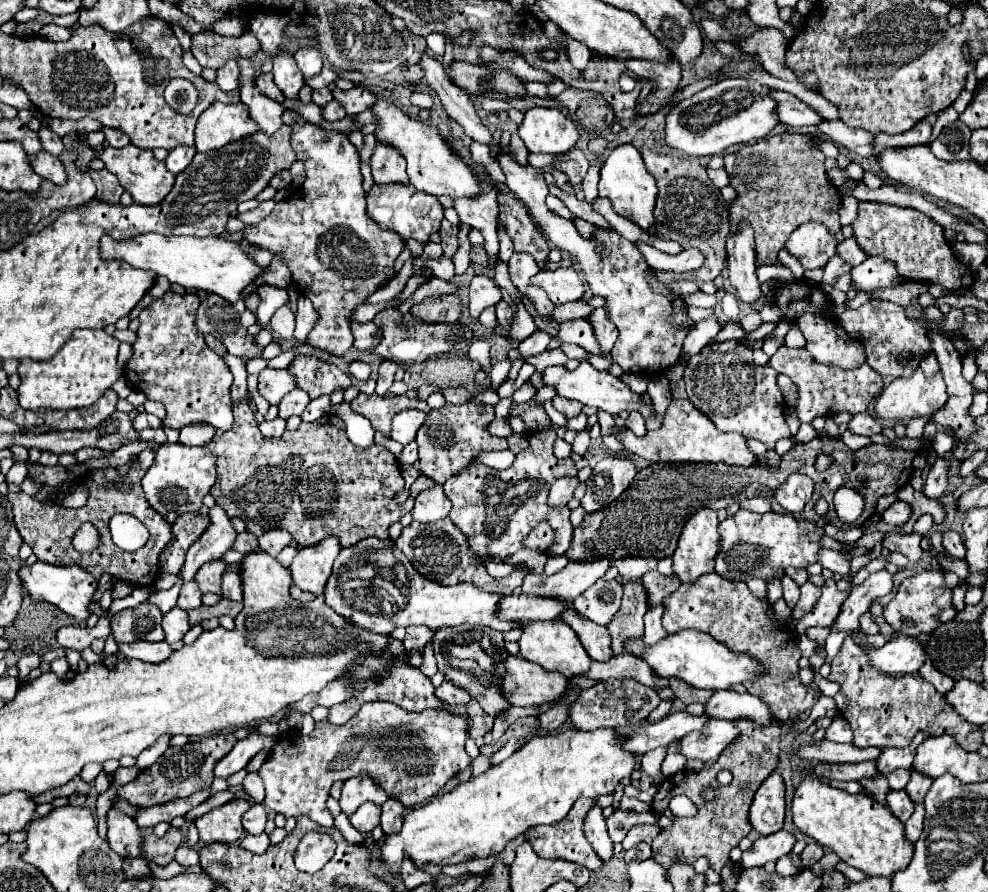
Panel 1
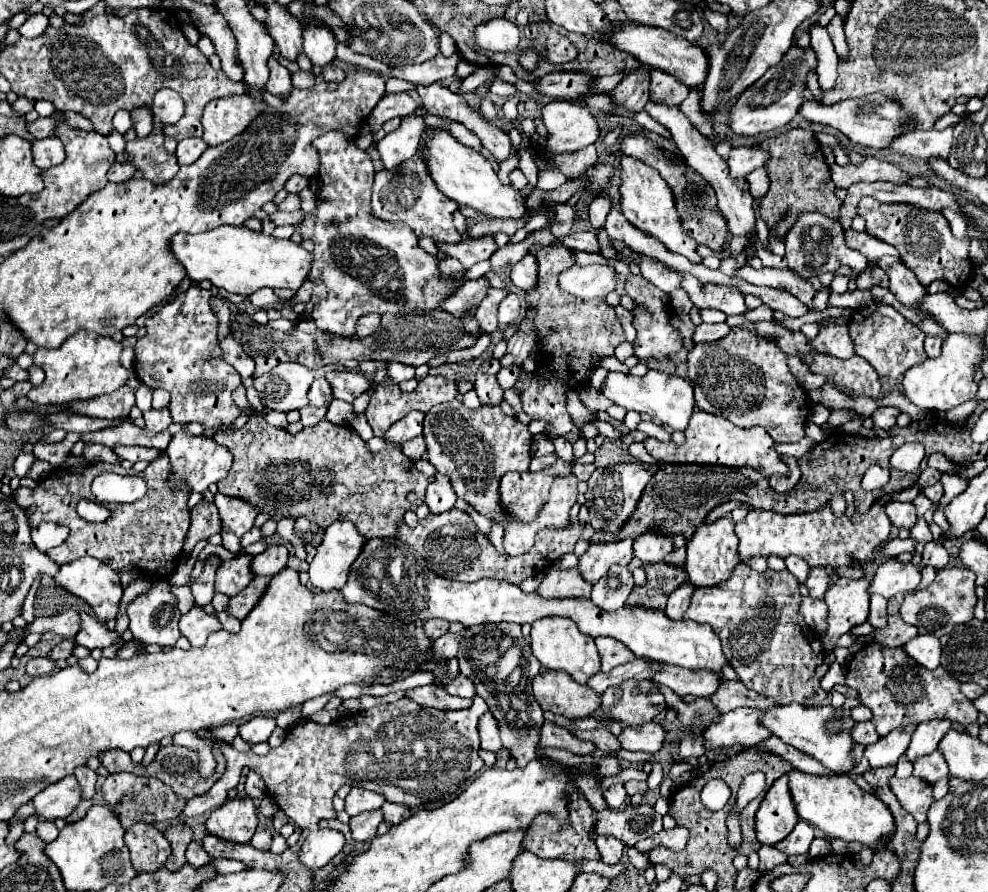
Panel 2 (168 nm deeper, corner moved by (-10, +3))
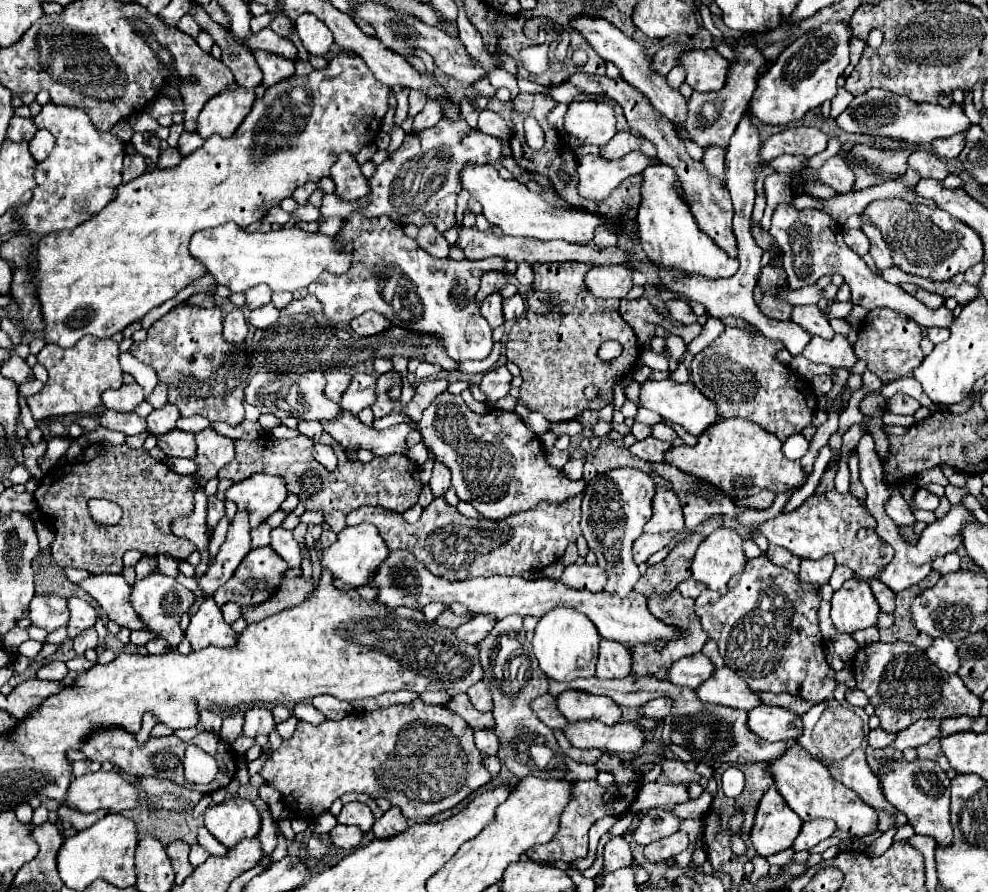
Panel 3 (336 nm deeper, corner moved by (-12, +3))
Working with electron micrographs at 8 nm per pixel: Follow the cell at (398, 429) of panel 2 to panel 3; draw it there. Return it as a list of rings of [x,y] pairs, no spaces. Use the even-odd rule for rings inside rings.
[[[344,412],[340,420],[324,422],[324,432],[328,432],[344,450],[366,448],[376,456],[388,454],[406,454],[406,436],[414,430],[410,424],[396,424],[384,430],[374,430],[364,426],[358,416]]]

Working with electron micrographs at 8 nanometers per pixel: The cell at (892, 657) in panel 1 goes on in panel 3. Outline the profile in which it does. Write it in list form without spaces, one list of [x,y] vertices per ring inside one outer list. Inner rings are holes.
[[[936,638],[934,644],[926,650],[926,656],[940,668],[946,670],[950,674],[956,674],[960,668],[960,656],[958,656],[958,648],[952,640],[948,638]]]

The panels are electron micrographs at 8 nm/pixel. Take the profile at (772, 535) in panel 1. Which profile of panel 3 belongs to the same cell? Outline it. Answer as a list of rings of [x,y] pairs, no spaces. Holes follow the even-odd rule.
[[[830,490],[824,494],[812,494],[794,512],[780,514],[762,524],[760,532],[768,538],[768,542],[784,546],[800,558],[816,560],[832,554],[836,564],[848,566],[862,580],[878,576],[894,556],[892,546],[876,534],[876,520],[868,514],[860,500],[850,496],[850,492],[840,494],[838,490]]]

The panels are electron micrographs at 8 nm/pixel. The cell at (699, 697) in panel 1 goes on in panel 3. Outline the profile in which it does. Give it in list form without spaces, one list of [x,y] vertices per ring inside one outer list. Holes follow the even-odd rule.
[[[760,692],[760,696],[764,696],[764,704],[770,706],[784,706],[796,714],[806,714],[814,702],[804,702],[800,696],[792,696],[792,694],[768,694],[768,692]]]

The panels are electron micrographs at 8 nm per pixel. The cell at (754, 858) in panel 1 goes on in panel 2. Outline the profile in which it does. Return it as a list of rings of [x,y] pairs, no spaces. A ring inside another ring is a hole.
[[[798,820],[798,824],[794,826],[794,830],[784,840],[780,840],[778,844],[774,844],[774,848],[780,850],[780,852],[784,852],[786,856],[806,854],[812,840],[814,840],[814,828],[810,824],[806,824],[804,820]]]

